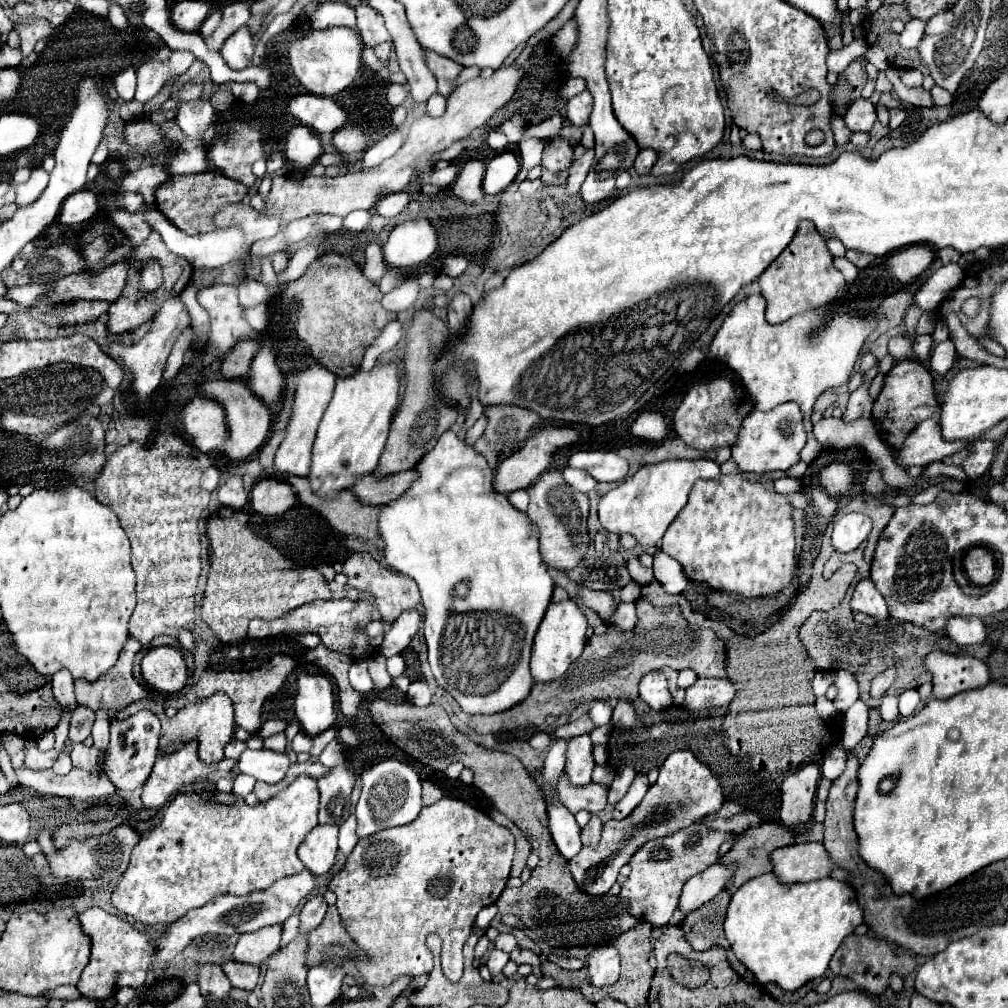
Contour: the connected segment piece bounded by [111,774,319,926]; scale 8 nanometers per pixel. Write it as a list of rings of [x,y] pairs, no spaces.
[[[307,774],[295,778],[283,792],[279,792],[269,802],[261,802],[259,806],[247,806],[247,802],[235,794],[177,794],[177,798],[165,808],[159,826],[141,836],[141,840],[133,848],[129,868],[125,870],[123,880],[115,888],[111,900],[119,912],[133,916],[145,926],[169,926],[171,922],[185,916],[189,910],[207,904],[221,892],[243,896],[255,890],[265,890],[275,880],[299,874],[305,868],[303,862],[297,858],[297,848],[307,832],[317,826],[317,808],[317,780]]]

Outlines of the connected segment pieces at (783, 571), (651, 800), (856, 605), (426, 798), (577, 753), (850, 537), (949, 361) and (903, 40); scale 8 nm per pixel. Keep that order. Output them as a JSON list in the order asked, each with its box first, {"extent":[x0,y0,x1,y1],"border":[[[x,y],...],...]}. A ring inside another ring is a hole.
[{"extent":[661,472,797,600],"border":[[[741,472],[721,474],[717,480],[697,480],[691,488],[687,506],[667,528],[661,550],[675,558],[683,566],[685,576],[693,582],[705,582],[713,590],[743,600],[775,596],[789,588],[797,576],[793,506],[783,494],[775,492],[773,480],[753,482]]]},{"extent":[569,750,723,896],"border":[[[675,750],[659,768],[659,780],[649,788],[643,802],[635,808],[631,816],[625,820],[609,820],[603,826],[603,836],[597,846],[585,846],[581,852],[569,860],[569,868],[573,868],[575,884],[581,892],[589,896],[603,896],[615,884],[619,868],[629,862],[635,850],[651,838],[669,836],[679,828],[685,828],[703,816],[715,814],[723,804],[723,790],[711,770],[695,758],[689,750]],[[661,772],[667,780],[661,780]]]},{"extent":[851,578,889,622],"border":[[[865,578],[857,584],[853,598],[851,598],[851,608],[853,608],[853,612],[869,614],[869,616],[873,616],[875,620],[881,620],[881,622],[885,622],[889,618],[885,598],[879,594],[875,584],[871,584],[869,578]]]},{"extent":[423,782,443,806],"border":[[[423,782],[423,806],[431,806],[435,802],[439,802],[443,798],[443,792],[431,784],[431,782]]]},{"extent":[565,734,595,786],"border":[[[587,734],[569,740],[565,758],[567,758],[565,774],[569,776],[569,782],[575,786],[591,784],[591,772],[593,772],[595,760],[593,760],[593,750],[591,750],[591,738]]]},{"extent":[833,514,871,552],"border":[[[845,514],[833,530],[833,544],[839,552],[859,548],[871,532],[871,518],[865,514]]]},{"extent":[929,340,955,378],"border":[[[945,340],[941,344],[935,346],[933,354],[931,354],[931,362],[929,362],[929,372],[933,378],[939,378],[939,376],[945,376],[953,364],[955,364],[955,346],[951,340]]]},{"extent":[899,18,927,48],"border":[[[917,18],[909,20],[909,22],[905,24],[905,30],[903,30],[901,36],[899,36],[899,44],[901,44],[903,48],[917,48],[917,44],[919,44],[919,40],[921,40],[921,36],[923,36],[925,26],[927,26],[927,20],[917,20]]]}]

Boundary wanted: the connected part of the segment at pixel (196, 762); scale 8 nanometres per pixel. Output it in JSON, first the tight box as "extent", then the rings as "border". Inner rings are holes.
{"extent":[141,742,235,810],"border":[[[189,742],[183,750],[179,750],[179,752],[175,752],[175,754],[169,754],[169,756],[159,754],[153,772],[151,772],[149,780],[147,780],[147,784],[143,786],[143,794],[141,794],[143,806],[149,808],[149,810],[159,810],[159,808],[163,808],[163,806],[167,804],[167,800],[169,800],[175,792],[181,790],[181,786],[191,784],[193,780],[197,780],[197,778],[201,778],[201,776],[205,776],[205,778],[209,778],[209,780],[219,780],[219,778],[227,776],[233,766],[235,766],[235,762],[233,762],[233,760],[227,760],[227,758],[221,760],[221,762],[217,762],[217,764],[203,764],[203,762],[199,760],[199,756],[197,756],[197,744],[195,744],[195,742]]]}

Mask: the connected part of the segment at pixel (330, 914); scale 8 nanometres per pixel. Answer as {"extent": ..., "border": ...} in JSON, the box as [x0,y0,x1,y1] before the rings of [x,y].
{"extent":[307,906,355,968],"border":[[[329,906],[323,922],[309,932],[307,936],[307,968],[313,968],[321,962],[321,952],[329,946],[329,944],[345,944],[349,948],[355,948],[355,944],[351,942],[351,938],[347,936],[345,928],[339,922],[339,914],[335,906]]]}

